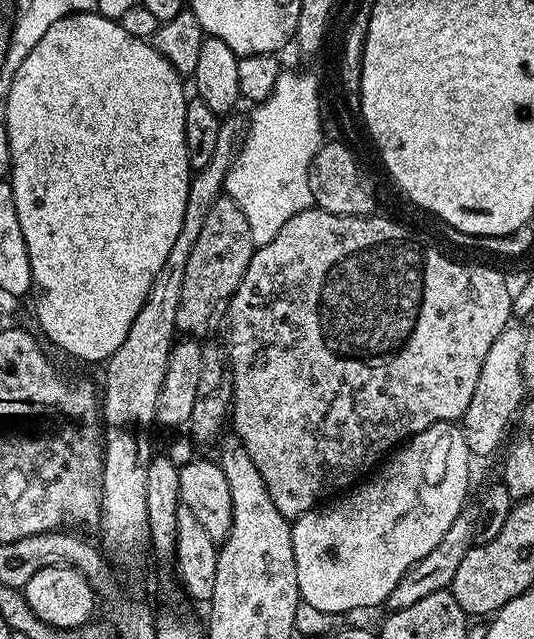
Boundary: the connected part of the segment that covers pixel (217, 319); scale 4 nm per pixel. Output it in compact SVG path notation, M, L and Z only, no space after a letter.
M228 196L217 198L215 204L211 204L211 212L207 212L207 220L203 220L203 229L199 232L199 240L195 240L195 248L191 248L191 256L187 256L177 317L177 329L182 335L205 340L220 322L222 325L226 321L229 301L247 272L247 264L251 264L254 249L251 224L247 224L243 208Z

